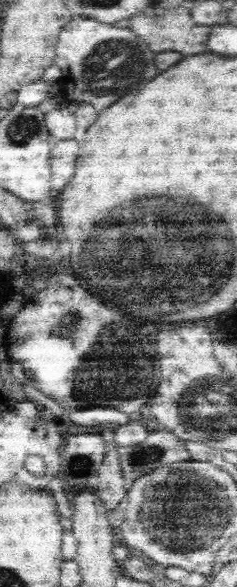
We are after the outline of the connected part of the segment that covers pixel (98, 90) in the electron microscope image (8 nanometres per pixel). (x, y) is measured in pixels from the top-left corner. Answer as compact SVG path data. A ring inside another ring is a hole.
M73 16L60 31L55 50L54 64L61 69L61 86L67 99L78 105L94 105L96 111L104 111L158 75L155 53L143 39L128 28L118 28L88 17Z

